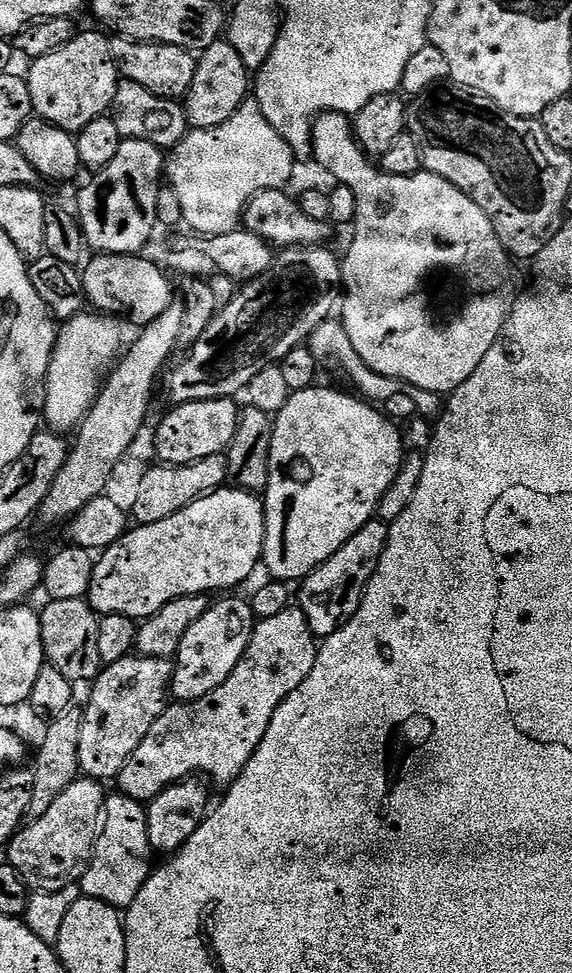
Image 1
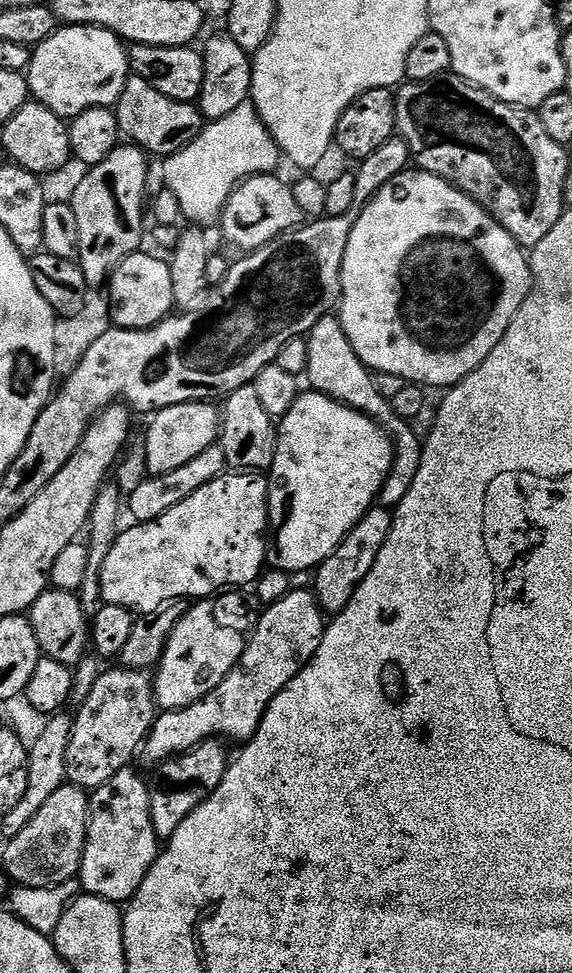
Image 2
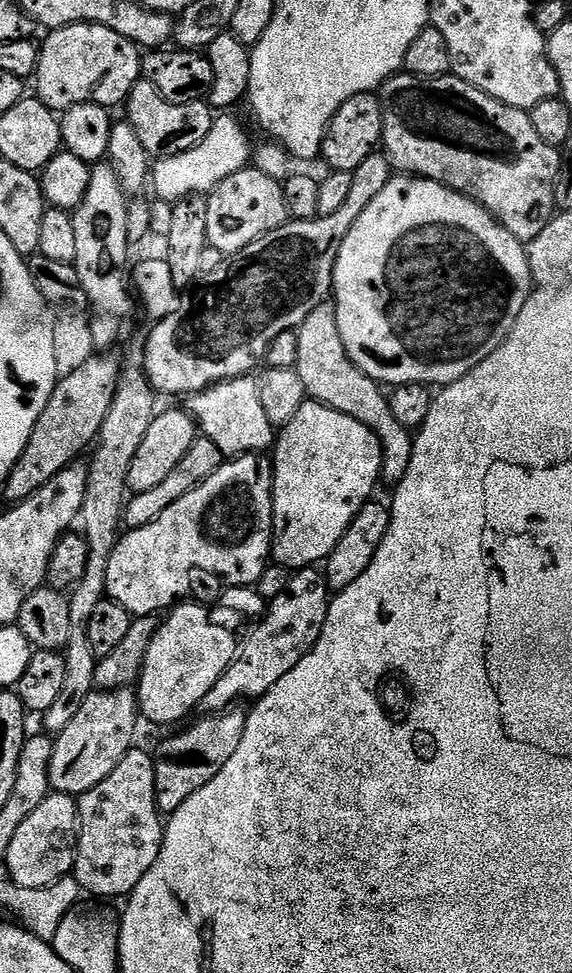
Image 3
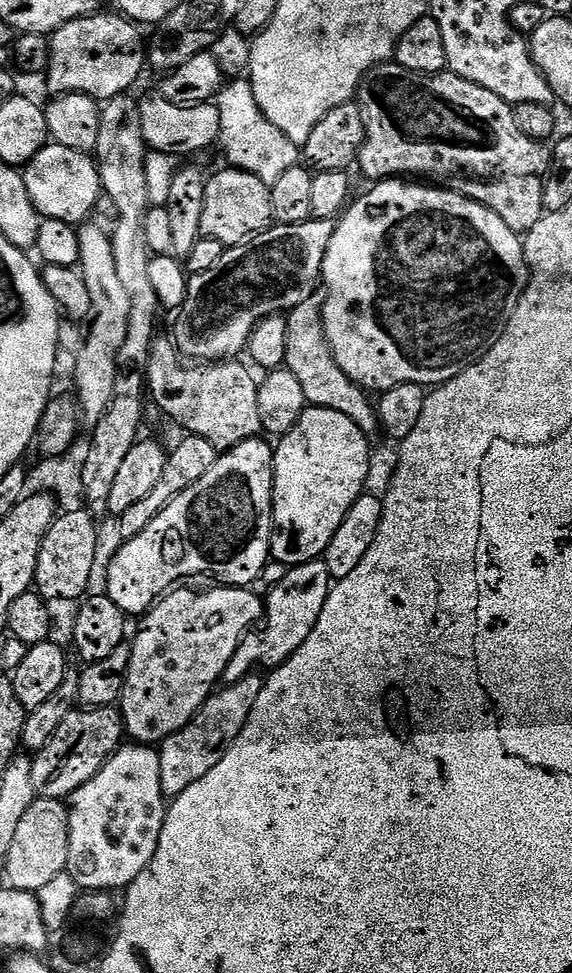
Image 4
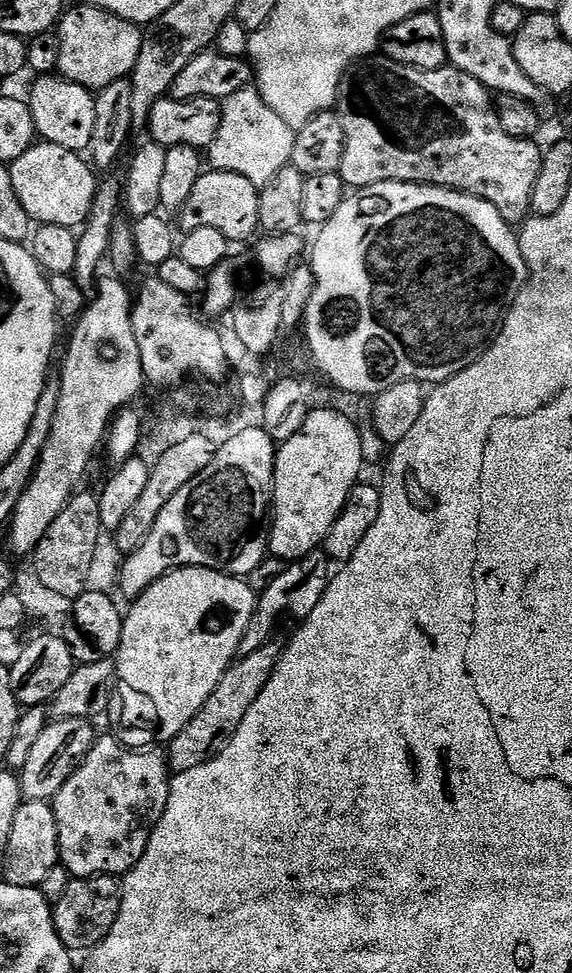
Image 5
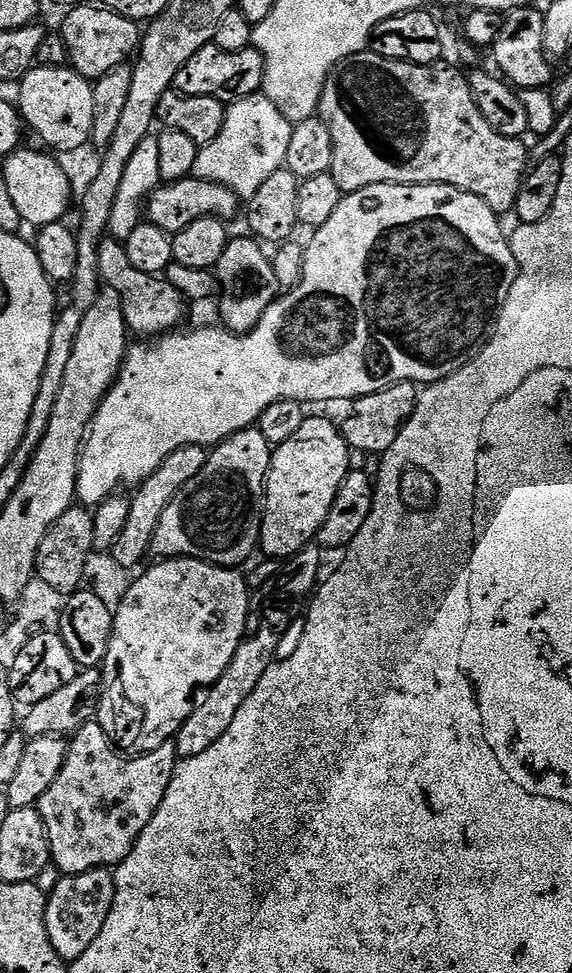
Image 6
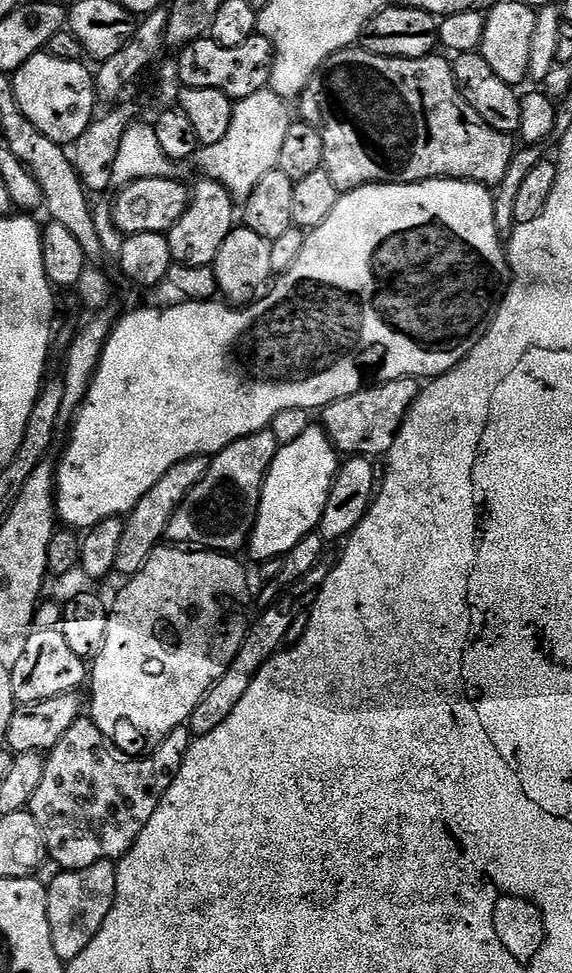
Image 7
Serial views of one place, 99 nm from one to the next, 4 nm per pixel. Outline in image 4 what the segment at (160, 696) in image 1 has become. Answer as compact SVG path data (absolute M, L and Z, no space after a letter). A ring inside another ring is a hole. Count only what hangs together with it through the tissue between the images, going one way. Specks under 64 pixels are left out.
M115 707L84 708L71 712L66 722L58 726L48 745L35 753L32 773L37 797L64 800L72 796L78 786L86 786L86 782L90 782L90 778L102 770L104 763L121 747L125 736L124 718Z

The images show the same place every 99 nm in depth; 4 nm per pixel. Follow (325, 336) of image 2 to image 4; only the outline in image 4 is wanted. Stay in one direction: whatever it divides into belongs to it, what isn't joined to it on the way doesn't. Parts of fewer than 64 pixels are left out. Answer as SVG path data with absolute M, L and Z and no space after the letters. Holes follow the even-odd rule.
M319 295L311 296L287 315L287 358L285 367L295 374L302 385L302 392L313 407L337 410L346 414L367 436L374 435L380 427L379 413L367 396L367 391L353 383L337 360L333 358L324 332L323 299Z

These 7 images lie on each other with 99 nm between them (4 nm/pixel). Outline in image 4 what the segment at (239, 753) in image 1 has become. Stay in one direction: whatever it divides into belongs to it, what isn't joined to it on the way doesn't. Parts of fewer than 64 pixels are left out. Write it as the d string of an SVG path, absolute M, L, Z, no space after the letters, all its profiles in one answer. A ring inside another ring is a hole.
M323 559L291 565L286 578L282 578L278 586L269 590L264 600L264 629L257 636L249 634L240 641L234 658L230 658L226 666L223 683L229 685L242 682L242 678L253 675L257 670L271 670L286 663L294 650L298 650L298 646L310 638L310 630L314 630L314 622L318 622L318 614L322 614L322 606L326 606L326 598L333 583Z

